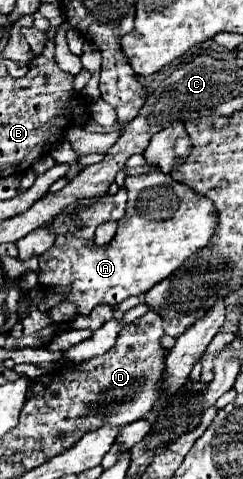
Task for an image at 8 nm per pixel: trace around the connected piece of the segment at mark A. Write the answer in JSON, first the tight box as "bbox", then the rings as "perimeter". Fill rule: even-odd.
{"bbox":[39,170,217,316],"perimeter":[[[161,170],[125,178],[125,188],[129,194],[127,210],[107,248],[95,246],[93,239],[67,234],[63,246],[53,246],[39,256],[39,286],[51,288],[53,292],[69,288],[65,300],[73,302],[81,316],[87,316],[95,306],[117,306],[133,294],[145,294],[205,248],[213,236],[217,214],[211,200],[195,194],[185,184],[165,180]],[[145,214],[173,216],[169,220],[151,220]]]}

